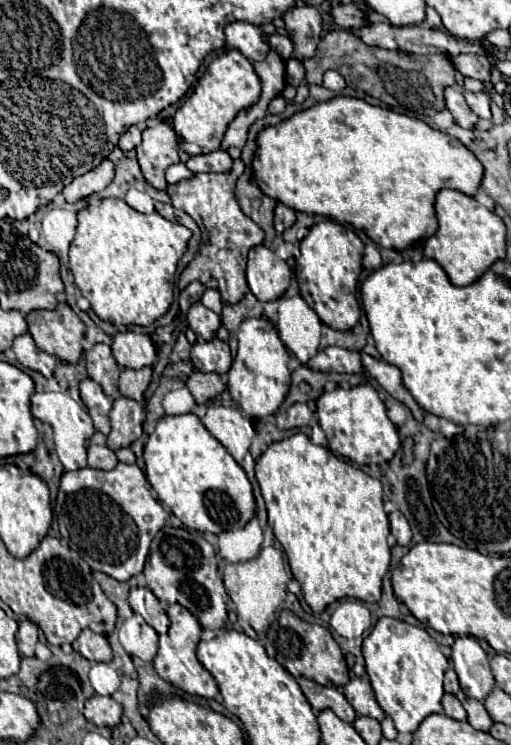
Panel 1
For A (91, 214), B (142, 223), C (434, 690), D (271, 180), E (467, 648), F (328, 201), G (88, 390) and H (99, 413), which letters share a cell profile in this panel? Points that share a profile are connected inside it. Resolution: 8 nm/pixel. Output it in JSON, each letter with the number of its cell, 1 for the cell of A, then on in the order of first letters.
{"A":1,"B":1,"C":2,"D":3,"E":4,"F":3,"G":5,"H":5}

